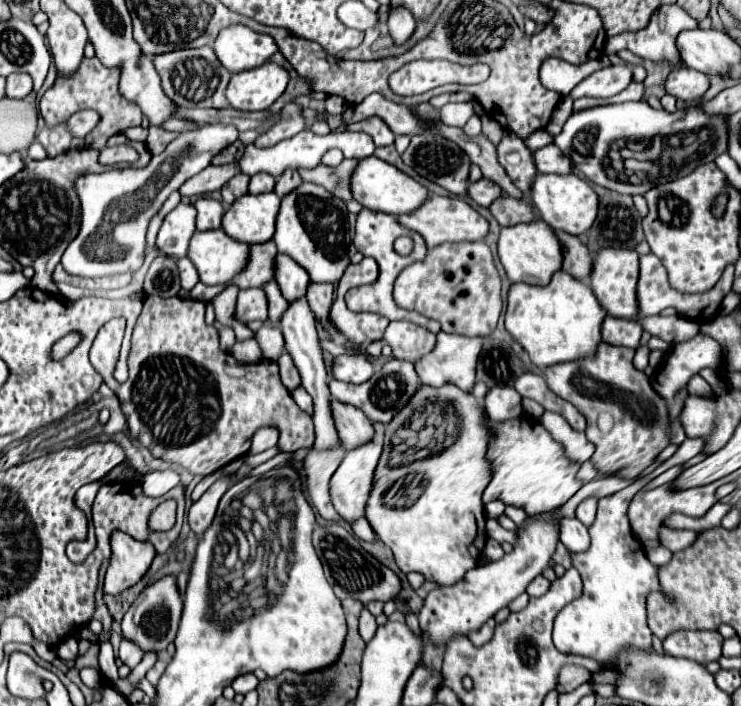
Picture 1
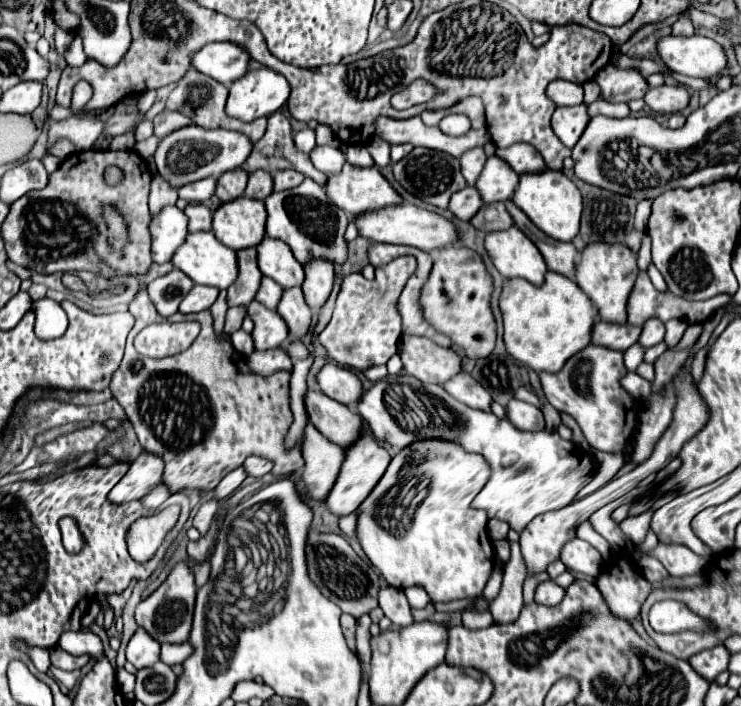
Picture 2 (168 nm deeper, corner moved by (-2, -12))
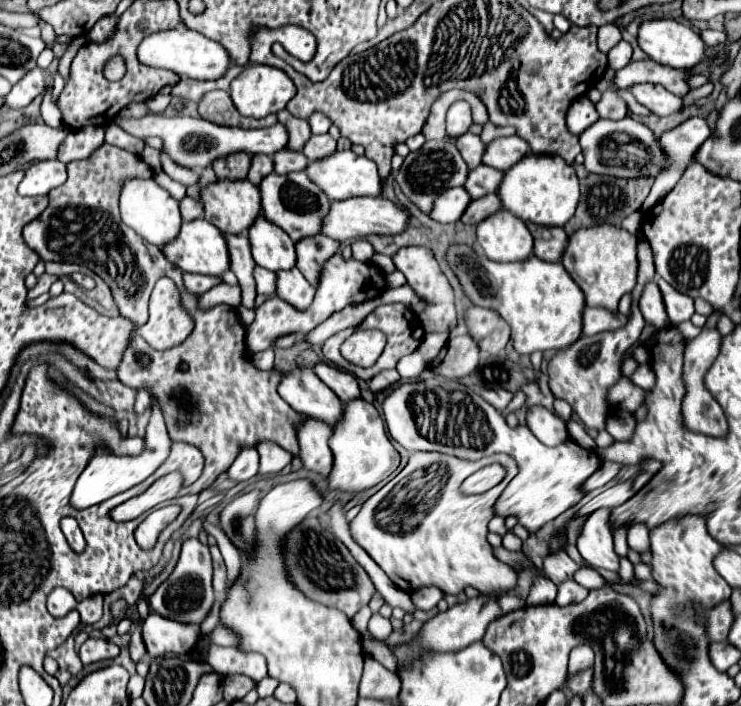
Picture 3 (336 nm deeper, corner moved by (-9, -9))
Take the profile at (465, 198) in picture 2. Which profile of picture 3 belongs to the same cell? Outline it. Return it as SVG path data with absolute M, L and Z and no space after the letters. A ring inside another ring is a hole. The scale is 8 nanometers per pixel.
M465 187L449 189L449 193L441 193L441 197L437 197L437 205L433 207L431 217L439 223L457 223L469 203L471 199Z

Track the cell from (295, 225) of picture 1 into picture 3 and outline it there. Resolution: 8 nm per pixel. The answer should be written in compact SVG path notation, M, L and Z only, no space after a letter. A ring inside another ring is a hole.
M305 171L301 173L289 173L289 175L277 175L271 173L261 181L259 185L261 191L261 205L263 205L263 215L281 227L293 241L301 241L303 237L315 237L323 233L323 219L325 213L331 209L331 199L317 189L317 185L307 177Z

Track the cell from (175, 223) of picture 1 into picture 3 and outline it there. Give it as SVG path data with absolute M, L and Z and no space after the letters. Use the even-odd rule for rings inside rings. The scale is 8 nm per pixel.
M129 179L121 189L121 219L125 225L135 229L143 239L151 241L157 247L165 247L173 239L177 239L181 231L181 211L179 201L175 201L155 179Z

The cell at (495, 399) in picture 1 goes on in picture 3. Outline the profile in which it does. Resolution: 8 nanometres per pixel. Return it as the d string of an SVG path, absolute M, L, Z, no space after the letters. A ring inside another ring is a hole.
M541 405L529 407L529 411L527 411L527 427L533 431L533 435L539 441L543 441L549 447L559 445L559 441L569 439L565 421L559 415L555 415L553 411L547 411Z

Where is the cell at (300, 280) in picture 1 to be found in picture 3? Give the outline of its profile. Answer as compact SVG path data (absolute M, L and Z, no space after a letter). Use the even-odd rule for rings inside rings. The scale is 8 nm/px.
M259 217L259 221L249 231L251 241L251 253L259 267L265 267L269 271L289 271L297 263L295 243L291 237L267 221L265 217Z

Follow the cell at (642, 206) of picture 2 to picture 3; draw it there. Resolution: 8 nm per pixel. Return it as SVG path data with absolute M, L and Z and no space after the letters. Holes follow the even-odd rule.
M689 117L681 125L665 131L661 135L661 147L667 151L669 167L661 171L661 175L655 179L649 197L643 203L641 211L649 211L657 203L665 199L665 195L675 187L675 183L681 179L685 167L689 167L693 153L699 149L699 145L711 135L711 129L703 117Z

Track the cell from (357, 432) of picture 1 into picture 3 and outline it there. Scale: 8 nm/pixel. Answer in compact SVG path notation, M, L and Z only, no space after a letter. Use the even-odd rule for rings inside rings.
M299 369L297 373L287 373L281 379L279 395L299 413L307 413L313 419L319 419L331 427L337 425L337 419L343 417L345 403L337 401L329 387L311 371Z

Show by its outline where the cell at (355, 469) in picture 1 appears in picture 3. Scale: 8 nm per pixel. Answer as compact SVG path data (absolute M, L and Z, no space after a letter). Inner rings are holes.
M363 399L349 401L349 405L345 405L341 421L333 427L333 437L329 445L335 457L333 471L329 473L331 491L359 493L371 489L399 467L399 453L395 451L385 433L383 419L379 417L377 409Z

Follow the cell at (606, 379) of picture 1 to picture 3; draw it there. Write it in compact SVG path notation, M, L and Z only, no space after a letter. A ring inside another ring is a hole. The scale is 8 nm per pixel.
M633 309L633 315L629 317L629 325L625 329L619 329L617 333L599 333L593 337L581 337L581 341L573 343L573 347L565 349L565 353L555 353L555 357L549 361L547 367L549 389L553 391L555 397L565 399L573 407L573 411L579 415L579 419L587 429L605 431L605 423L611 413L607 391L621 379L623 355L629 353L629 349L641 337L643 327L645 319L641 311Z

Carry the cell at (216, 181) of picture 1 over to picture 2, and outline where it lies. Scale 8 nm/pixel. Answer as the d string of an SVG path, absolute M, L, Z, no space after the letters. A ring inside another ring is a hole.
M204 178L196 180L190 184L184 184L178 188L178 196L184 198L186 202L204 202L214 194L214 178Z

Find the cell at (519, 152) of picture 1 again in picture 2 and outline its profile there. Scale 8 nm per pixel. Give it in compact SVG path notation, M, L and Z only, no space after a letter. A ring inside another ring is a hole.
M492 156L486 160L484 170L478 176L474 186L476 186L478 194L482 196L484 204L498 202L498 200L506 202L518 186L518 174L506 162Z

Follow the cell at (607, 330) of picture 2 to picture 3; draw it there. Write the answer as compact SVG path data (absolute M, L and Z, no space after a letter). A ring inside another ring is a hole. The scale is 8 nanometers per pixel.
M585 307L583 313L583 335L595 335L605 331L617 331L627 325L627 317L621 317L619 313L609 313L607 309L593 309Z

